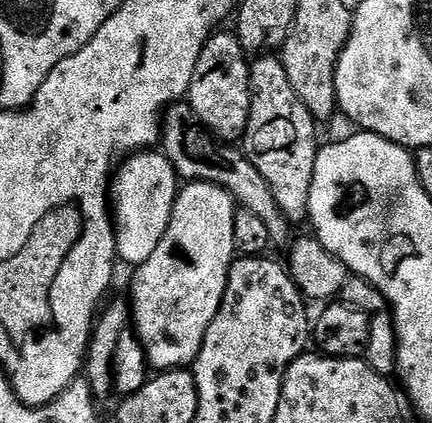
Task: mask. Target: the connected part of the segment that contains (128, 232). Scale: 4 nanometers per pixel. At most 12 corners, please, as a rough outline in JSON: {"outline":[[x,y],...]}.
{"outline":[[137,153],[110,183],[116,254],[142,264],[174,209],[177,173]]}

